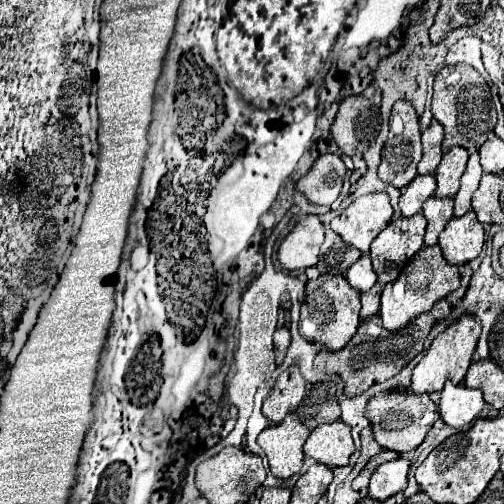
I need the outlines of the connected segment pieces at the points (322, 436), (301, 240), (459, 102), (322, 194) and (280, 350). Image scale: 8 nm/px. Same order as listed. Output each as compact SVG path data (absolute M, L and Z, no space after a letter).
M342 420L314 428L304 444L304 454L326 466L346 466L352 452L354 442L350 426Z
M308 214L298 220L290 234L282 240L278 248L278 262L286 270L304 270L316 266L320 246L324 242L324 228L318 216Z
M456 64L456 66L452 66L452 70L460 72L460 80L454 86L446 86L444 74L440 74L440 72L436 74L436 80L434 80L432 114L444 126L442 148L450 150L452 146L462 146L466 150L472 150L472 148L478 150L486 142L488 130L492 130L496 126L496 108L492 104L490 86L468 64Z
M322 154L306 176L302 176L296 184L296 188L312 202L312 204L326 204L330 206L340 190L342 180L346 174L346 166L336 154Z
M278 328L274 332L274 354L276 354L276 364L278 366L282 364L288 346L290 346L290 332L288 332L288 328Z

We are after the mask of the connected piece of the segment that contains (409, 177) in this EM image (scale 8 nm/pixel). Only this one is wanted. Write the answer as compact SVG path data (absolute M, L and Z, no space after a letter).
M398 100L392 106L390 134L388 134L388 140L382 148L382 160L380 160L380 166L378 166L378 176L386 184L392 184L396 188L406 188L416 176L416 164L418 164L420 158L422 158L422 146L420 146L418 114L408 100Z

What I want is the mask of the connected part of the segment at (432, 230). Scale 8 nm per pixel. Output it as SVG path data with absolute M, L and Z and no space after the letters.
M430 196L422 204L422 214L428 220L426 236L424 236L424 244L426 246L434 246L438 242L438 236L444 230L444 224L452 218L452 208L454 208L454 200L452 198Z

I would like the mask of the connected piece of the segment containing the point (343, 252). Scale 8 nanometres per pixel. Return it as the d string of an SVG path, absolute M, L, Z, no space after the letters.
M336 242L318 262L318 270L322 274L344 274L358 258L362 256L362 252L358 248L352 248L346 242Z

